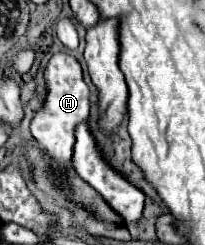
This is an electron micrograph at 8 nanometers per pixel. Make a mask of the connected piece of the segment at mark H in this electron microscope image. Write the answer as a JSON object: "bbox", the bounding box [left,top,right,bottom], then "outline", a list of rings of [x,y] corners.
{"bbox":[31,53,89,169],"outline":[[[57,53],[51,57],[51,61],[45,69],[45,81],[47,81],[49,93],[45,99],[45,107],[41,111],[37,111],[35,119],[31,121],[31,133],[37,139],[39,147],[47,149],[47,153],[53,159],[53,165],[57,169],[71,167],[75,125],[83,123],[89,117],[89,89],[83,81],[83,71],[81,71],[79,61],[67,53]]]}

